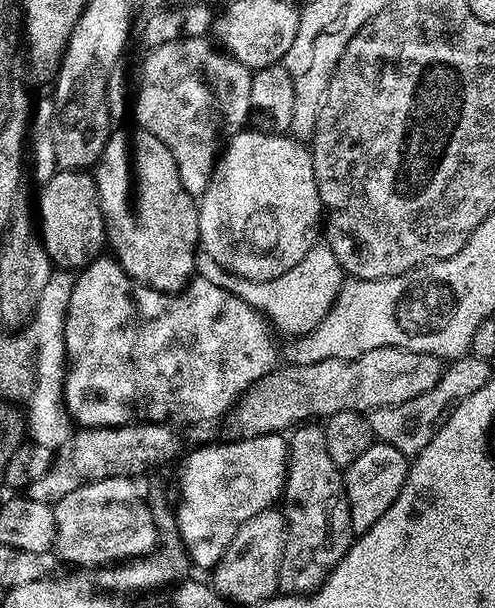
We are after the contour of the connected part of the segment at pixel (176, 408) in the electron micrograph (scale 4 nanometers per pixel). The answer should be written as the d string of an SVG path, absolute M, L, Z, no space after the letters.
M98 256L78 273L71 288L70 303L67 304L65 318L66 352L65 360L65 406L69 417L78 427L103 428L104 426L126 426L129 422L167 422L181 424L186 427L213 424L224 419L225 415L237 405L237 399L246 394L259 379L272 374L279 366L279 342L273 339L274 327L264 314L251 308L239 296L227 292L227 288L219 288L219 284L211 284L211 280L197 276L190 281L184 290L176 294L164 294L139 280L135 280L118 264L112 256Z

